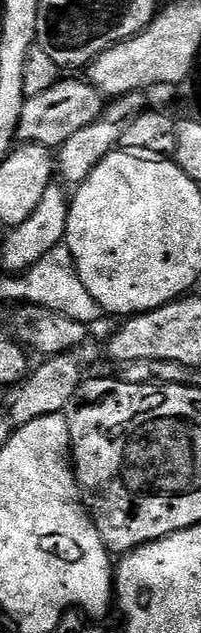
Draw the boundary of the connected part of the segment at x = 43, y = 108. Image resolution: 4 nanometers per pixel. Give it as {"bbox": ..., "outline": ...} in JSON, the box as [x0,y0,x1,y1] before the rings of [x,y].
{"bbox":[16,78,107,149],"outline":[[[62,78],[60,83],[51,85],[51,89],[26,99],[21,106],[16,138],[22,144],[40,143],[42,147],[57,149],[79,129],[97,120],[107,106],[106,100],[92,83],[81,79]]]}

